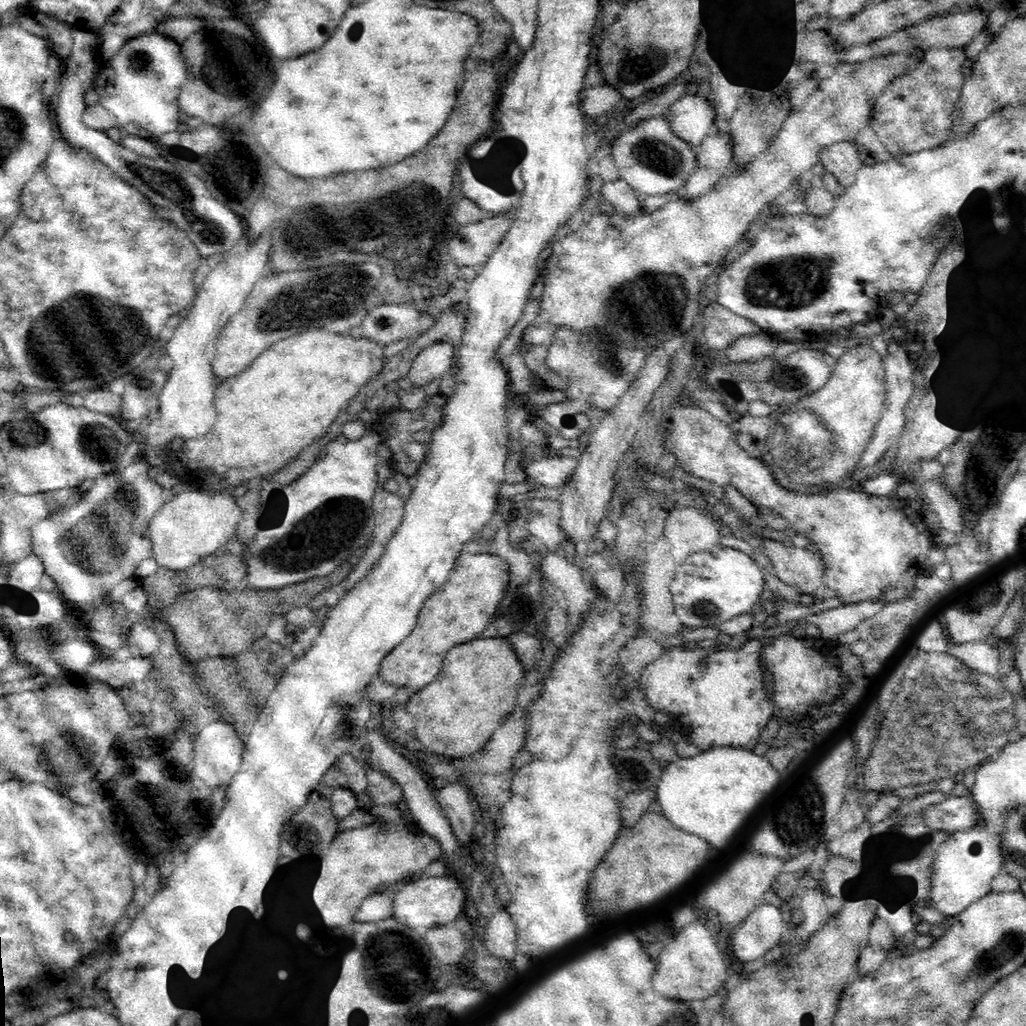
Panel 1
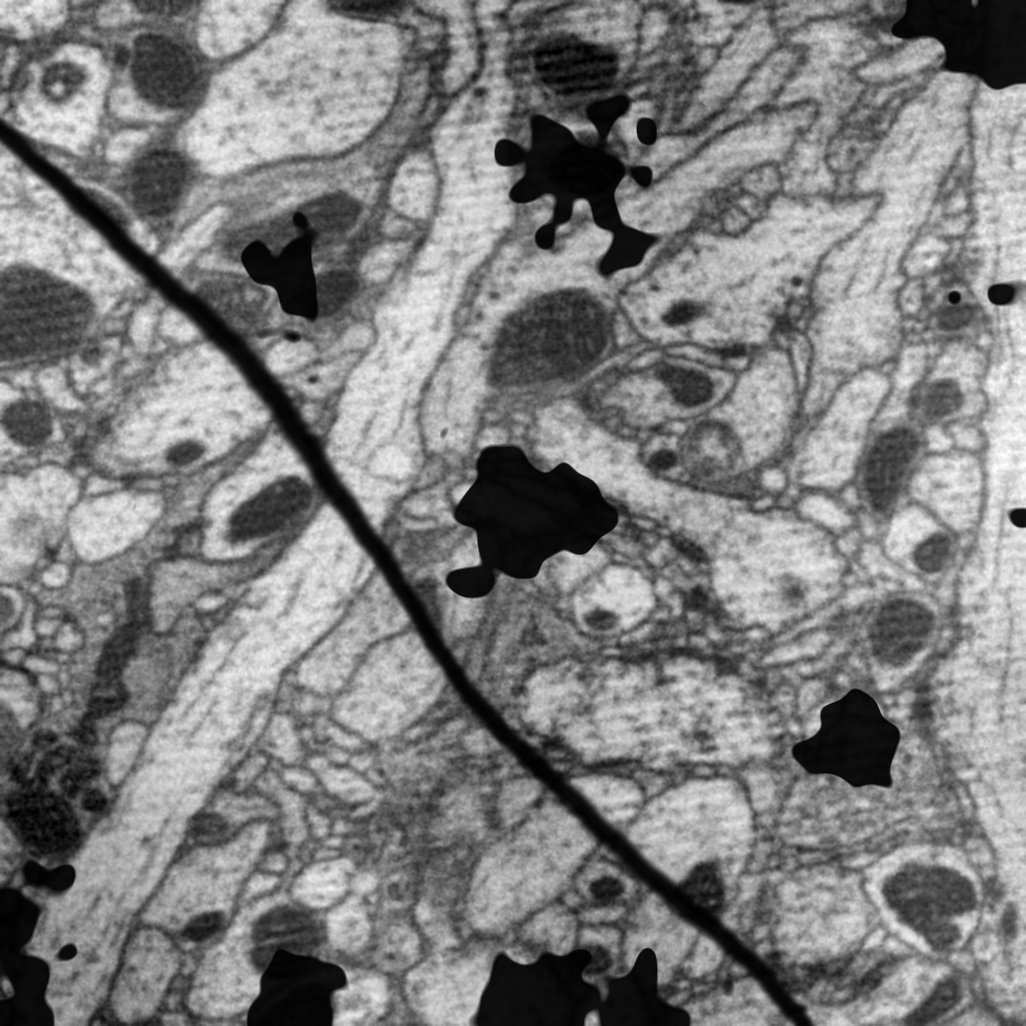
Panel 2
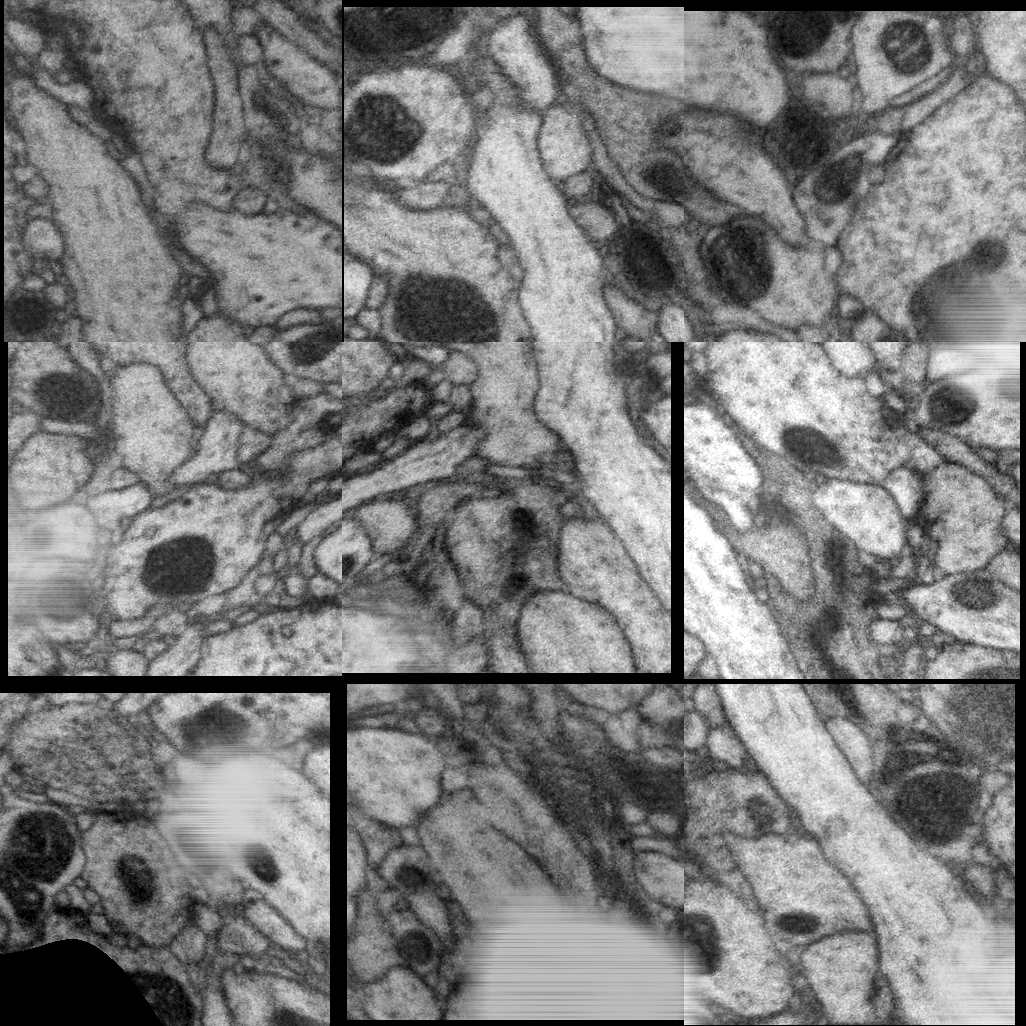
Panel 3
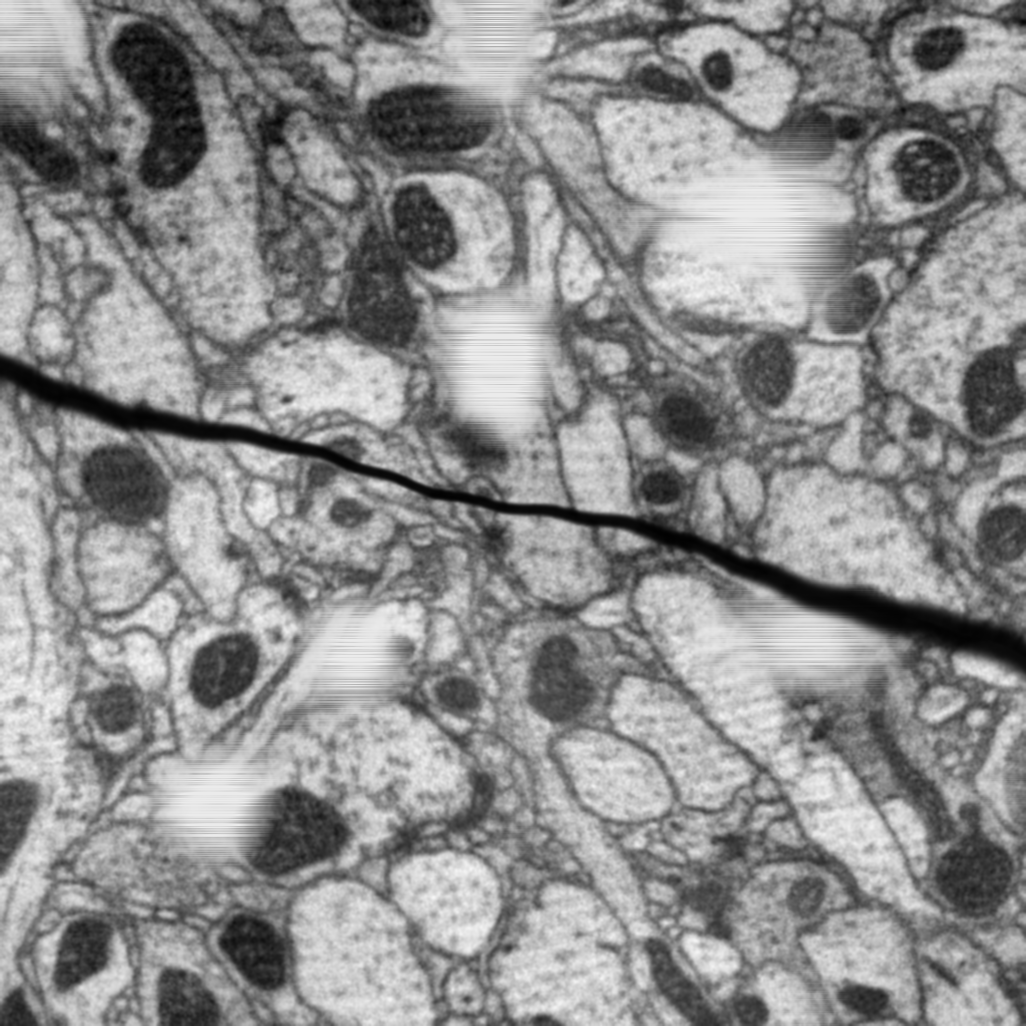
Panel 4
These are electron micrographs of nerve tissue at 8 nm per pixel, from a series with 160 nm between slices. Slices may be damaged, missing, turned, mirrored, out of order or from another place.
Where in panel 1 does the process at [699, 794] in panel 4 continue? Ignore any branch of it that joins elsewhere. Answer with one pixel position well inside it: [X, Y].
[457, 612]

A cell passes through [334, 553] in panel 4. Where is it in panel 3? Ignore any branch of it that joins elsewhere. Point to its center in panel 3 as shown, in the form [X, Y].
[318, 419]

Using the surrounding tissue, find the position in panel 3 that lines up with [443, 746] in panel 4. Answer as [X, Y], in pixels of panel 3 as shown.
[375, 641]

